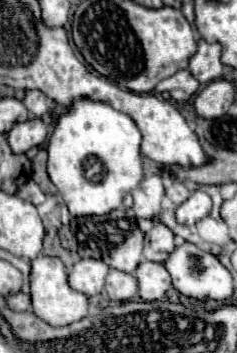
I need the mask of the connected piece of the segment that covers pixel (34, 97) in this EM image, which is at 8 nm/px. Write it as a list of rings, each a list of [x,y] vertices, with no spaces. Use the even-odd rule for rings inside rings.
[[[27,91],[23,103],[25,103],[25,107],[29,109],[29,113],[33,117],[41,117],[49,109],[49,101],[47,101],[47,97],[41,91]]]

